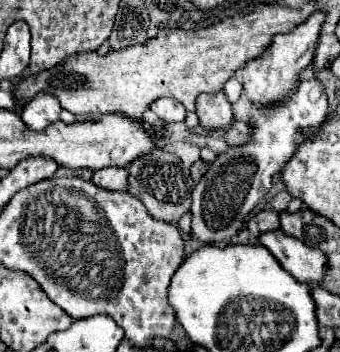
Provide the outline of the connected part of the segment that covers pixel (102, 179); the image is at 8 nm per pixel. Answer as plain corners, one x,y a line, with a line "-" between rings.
107,168
107,170
95,170
91,182
103,190
117,190
125,192
129,184
129,170
127,168

